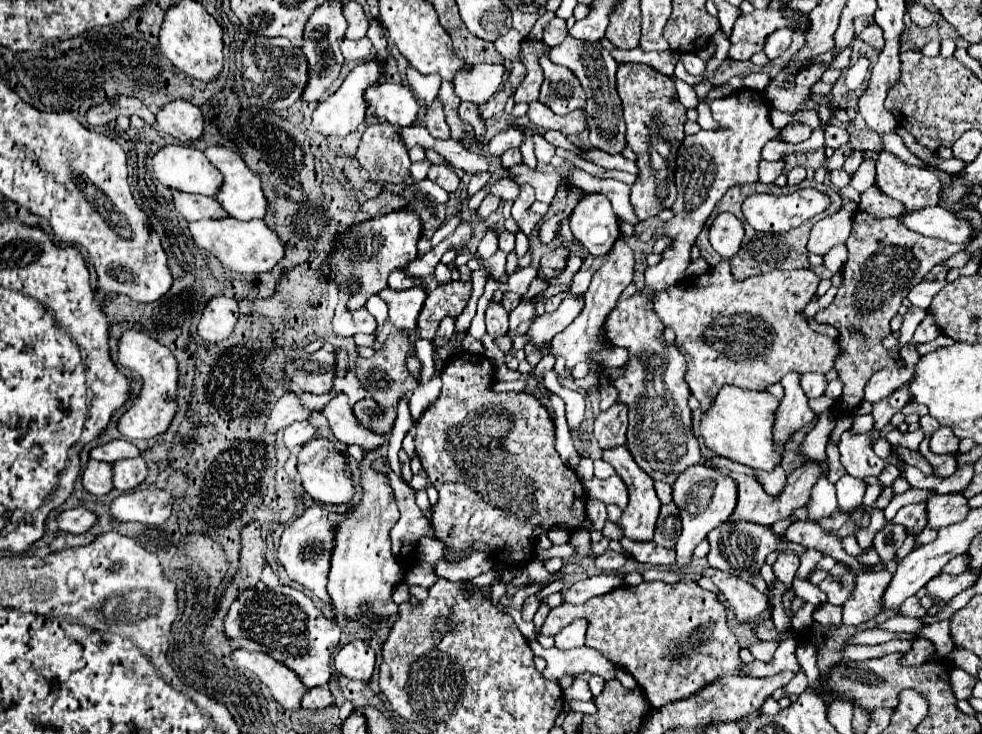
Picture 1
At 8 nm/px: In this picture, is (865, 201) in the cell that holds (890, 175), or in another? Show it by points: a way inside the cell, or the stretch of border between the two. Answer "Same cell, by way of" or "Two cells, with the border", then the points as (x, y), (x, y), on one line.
Two cells, with the border (875, 183), (880, 187), (880, 190), (884, 194), (887, 194), (890, 198), (894, 198), (894, 200), (897, 200), (898, 202), (902, 202), (907, 211)

